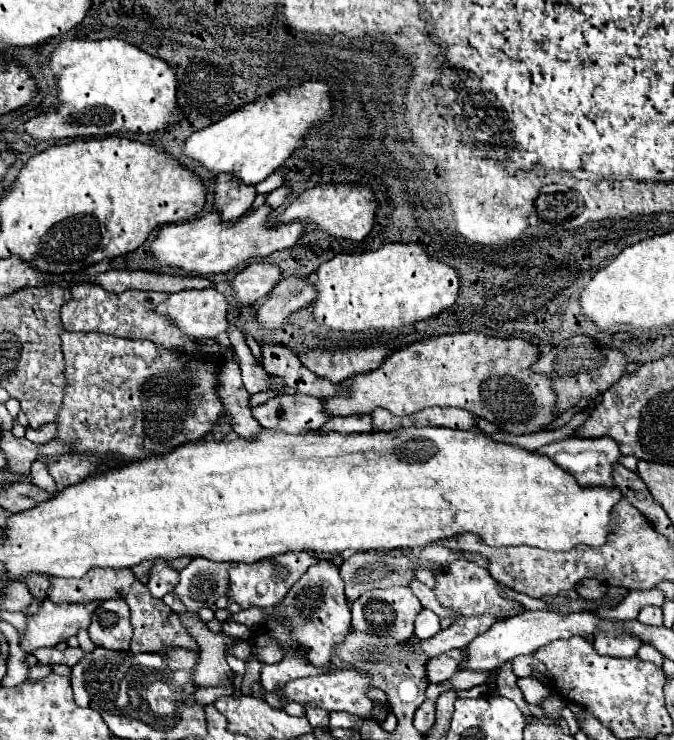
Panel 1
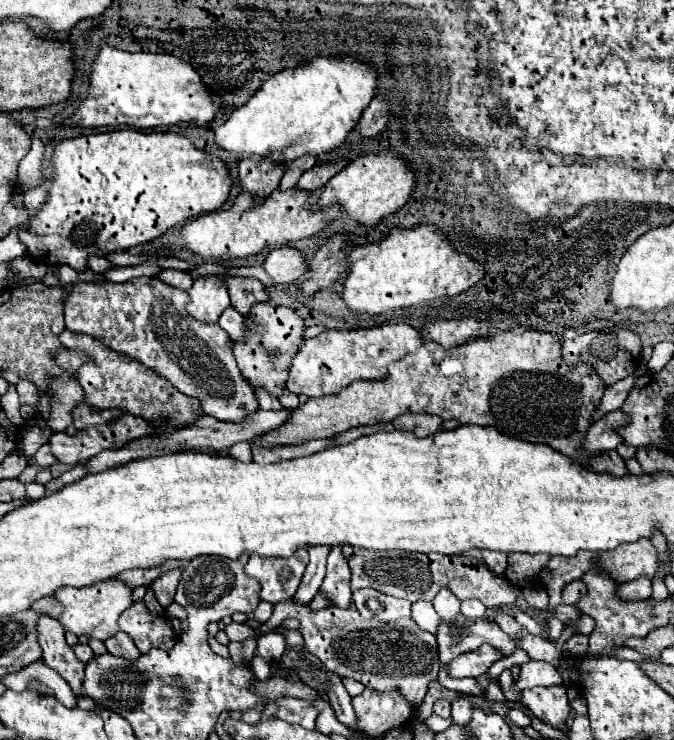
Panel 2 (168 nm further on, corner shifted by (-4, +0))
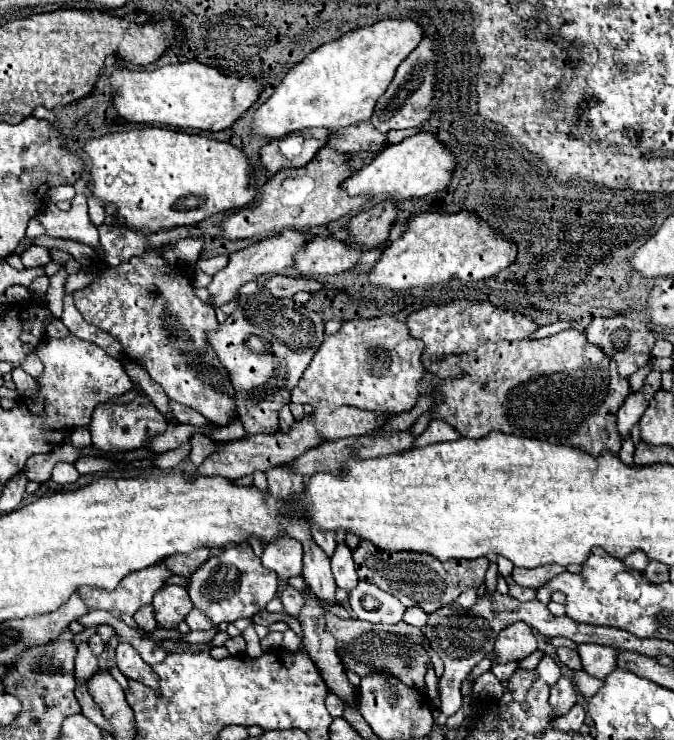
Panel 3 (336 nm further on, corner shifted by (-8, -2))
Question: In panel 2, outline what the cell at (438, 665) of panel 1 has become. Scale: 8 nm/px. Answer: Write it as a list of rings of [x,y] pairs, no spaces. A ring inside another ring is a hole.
[[[481,645],[477,651],[469,651],[459,655],[447,665],[447,673],[453,679],[463,679],[463,677],[479,677],[483,675],[495,661],[499,661],[503,655],[499,649],[491,645]]]

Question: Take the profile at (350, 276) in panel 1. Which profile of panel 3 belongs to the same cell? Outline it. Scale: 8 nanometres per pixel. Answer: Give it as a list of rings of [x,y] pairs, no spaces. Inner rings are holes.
[[[457,211],[457,213],[421,213],[413,215],[409,219],[409,229],[393,243],[389,243],[381,255],[381,259],[375,263],[369,281],[373,285],[381,285],[393,291],[417,287],[417,285],[429,285],[429,283],[443,283],[451,277],[459,277],[461,281],[479,281],[497,275],[501,269],[509,267],[517,257],[517,245],[511,239],[501,237],[493,227],[489,227],[485,221],[479,219],[473,211]]]

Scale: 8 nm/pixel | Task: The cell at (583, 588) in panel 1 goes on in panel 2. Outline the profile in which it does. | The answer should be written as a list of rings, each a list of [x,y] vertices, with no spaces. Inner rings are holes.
[[[576,579],[563,588],[562,600],[567,604],[576,604],[586,592],[584,583],[580,579]]]

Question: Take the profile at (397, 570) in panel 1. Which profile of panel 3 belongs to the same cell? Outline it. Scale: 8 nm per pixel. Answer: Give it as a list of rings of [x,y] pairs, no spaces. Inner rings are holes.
[[[361,541],[357,549],[353,549],[353,559],[357,567],[357,575],[361,581],[373,583],[383,591],[395,595],[405,607],[425,603],[425,611],[437,611],[443,605],[451,605],[463,591],[471,587],[479,587],[485,579],[485,571],[489,561],[485,557],[479,559],[449,559],[441,563],[433,559],[433,555],[417,555],[413,551],[381,551],[373,547],[373,543]]]

